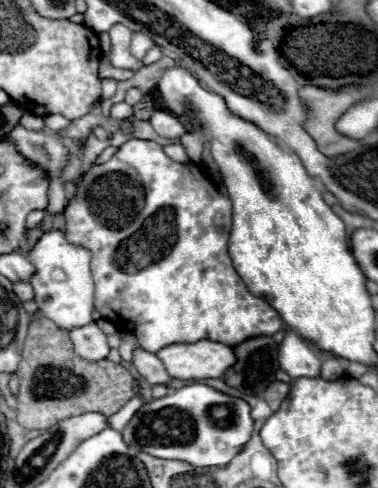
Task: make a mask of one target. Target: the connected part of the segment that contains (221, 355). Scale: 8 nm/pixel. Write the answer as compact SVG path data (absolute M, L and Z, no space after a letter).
M196 341L188 345L168 345L162 347L156 357L164 363L166 371L174 379L184 381L200 381L222 377L232 363L236 363L236 355L232 355L232 347L216 343L216 341Z

